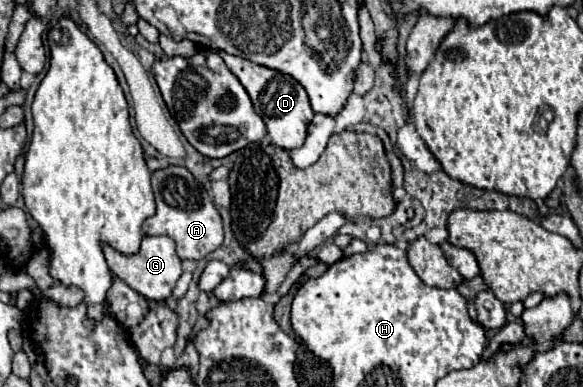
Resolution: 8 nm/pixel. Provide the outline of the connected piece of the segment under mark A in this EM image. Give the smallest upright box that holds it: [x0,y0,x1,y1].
[142,165,222,259]

